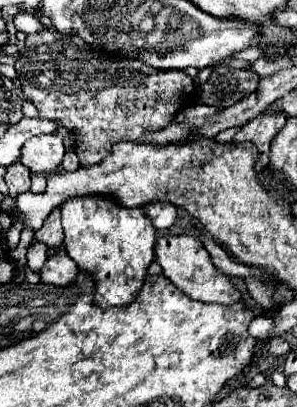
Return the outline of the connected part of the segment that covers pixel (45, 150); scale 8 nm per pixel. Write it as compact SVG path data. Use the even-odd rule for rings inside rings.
M55 133L33 137L21 149L23 165L27 165L33 173L45 173L45 175L61 167L63 155L65 155L63 139Z

